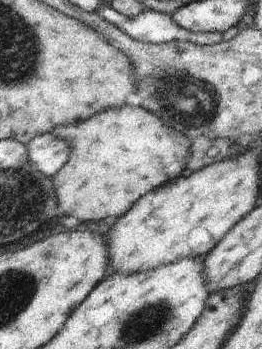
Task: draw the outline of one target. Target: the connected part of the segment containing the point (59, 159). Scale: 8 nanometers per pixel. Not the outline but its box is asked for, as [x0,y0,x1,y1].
[26,133,71,177]

